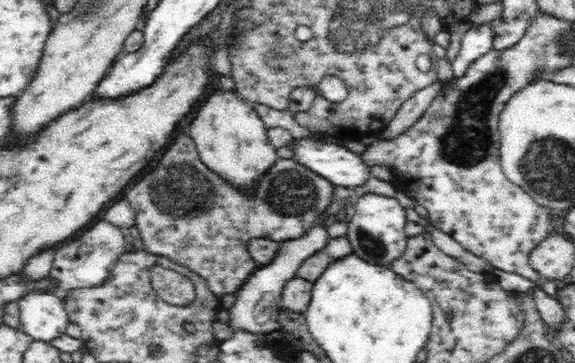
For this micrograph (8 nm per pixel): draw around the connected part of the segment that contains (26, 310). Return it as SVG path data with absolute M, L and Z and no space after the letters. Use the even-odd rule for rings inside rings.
M30 292L18 303L21 326L18 328L36 341L51 342L66 333L68 323L63 298L50 292Z

